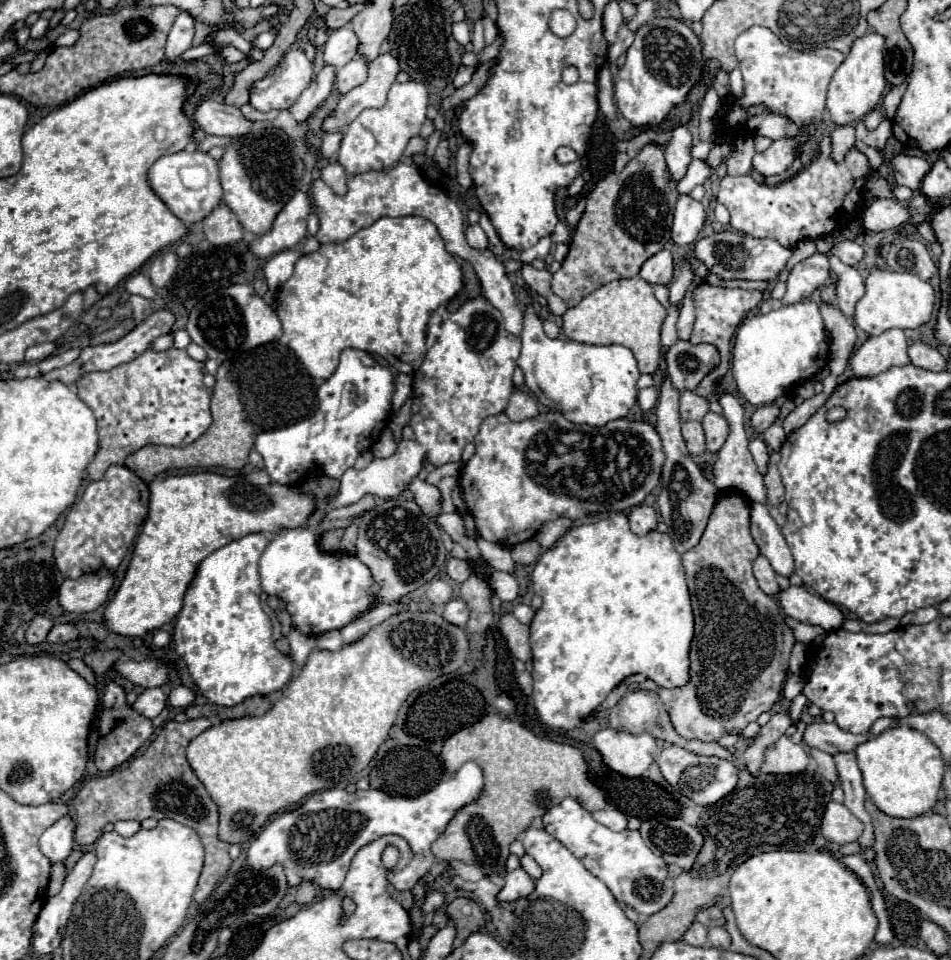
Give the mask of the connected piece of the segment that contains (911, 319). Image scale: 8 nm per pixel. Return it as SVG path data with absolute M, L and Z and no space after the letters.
M872 268L866 278L866 294L856 304L854 324L864 332L868 332L870 336L880 336L890 328L916 330L922 324L930 322L932 312L934 312L934 288L930 282L924 282L910 272Z

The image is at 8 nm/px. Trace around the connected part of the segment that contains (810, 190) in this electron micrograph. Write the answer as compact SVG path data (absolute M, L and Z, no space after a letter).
M824 136L818 158L794 178L778 186L768 186L764 182L756 182L750 174L724 176L716 202L728 208L730 226L734 230L748 234L750 238L772 238L786 248L794 248L798 240L816 240L836 232L846 222L846 216L852 214L862 202L862 190L866 182L878 178L880 172L870 168L868 158L858 148L850 148L844 160L836 162L832 158L830 136Z

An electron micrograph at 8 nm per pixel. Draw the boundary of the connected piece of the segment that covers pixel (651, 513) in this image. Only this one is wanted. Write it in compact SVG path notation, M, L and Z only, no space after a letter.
M640 504L640 506L634 506L628 514L628 520L630 520L630 530L634 534L648 534L652 530L656 530L656 510L652 506L646 506L646 504Z

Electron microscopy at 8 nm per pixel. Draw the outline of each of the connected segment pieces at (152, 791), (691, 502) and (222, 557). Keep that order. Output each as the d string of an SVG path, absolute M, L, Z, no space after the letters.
M208 718L188 720L184 724L170 720L162 726L160 734L152 740L146 754L134 758L126 768L118 768L107 774L88 779L84 788L74 798L74 812L76 812L76 834L74 840L80 846L90 846L102 836L104 826L118 820L146 820L146 818L172 818L188 828L194 828L200 834L200 840L206 848L206 862L200 874L200 882L194 894L194 900L202 904L214 890L216 882L228 872L232 858L228 854L230 844L218 838L218 806L206 792L204 784L198 780L192 766L186 762L186 748L188 744L208 730L212 724Z
M670 380L662 382L662 390L660 390L660 400L656 406L656 432L662 438L662 450L666 454L664 466L662 466L662 490L658 496L658 508L662 514L664 524L668 526L668 536L672 538L676 550L680 554L692 550L698 542L700 536L706 528L708 516L714 508L714 502L720 494L720 490L712 484L712 480L692 462L688 450L686 450L686 442L682 438L680 432L680 416L678 416L678 398L680 392L672 386Z
M248 534L240 540L232 540L228 546L212 552L198 568L194 582L190 584L184 606L178 614L174 626L174 644L176 652L188 664L188 670L196 682L196 686L204 692L204 696L220 706L236 706L244 698L254 694L272 694L282 690L294 672L292 660L280 654L272 642L272 624L260 602L260 576L258 576L258 560L268 544L264 534Z

